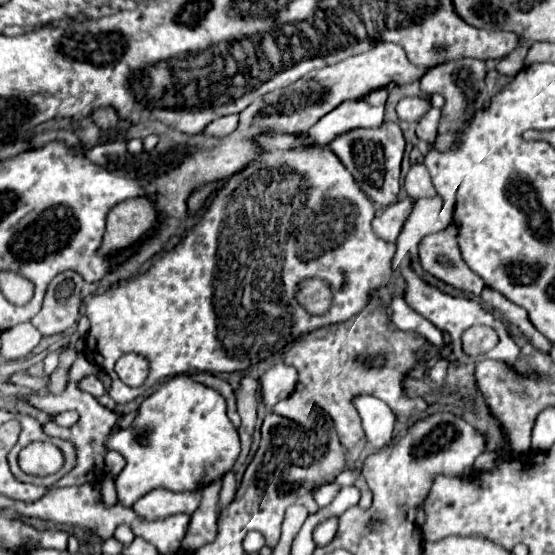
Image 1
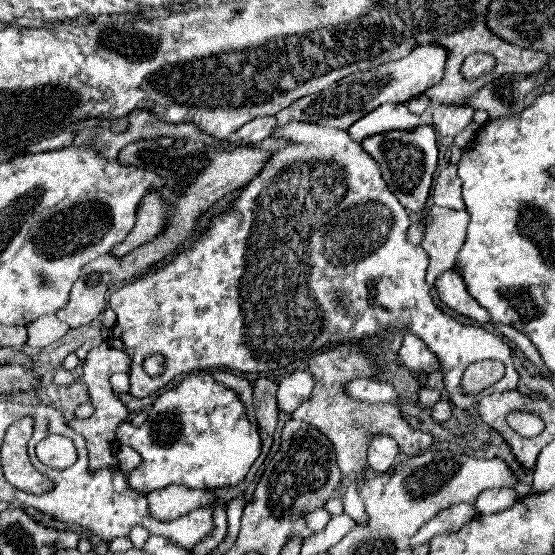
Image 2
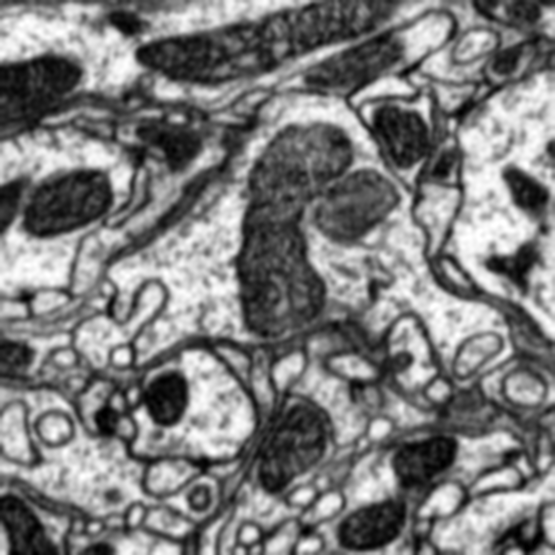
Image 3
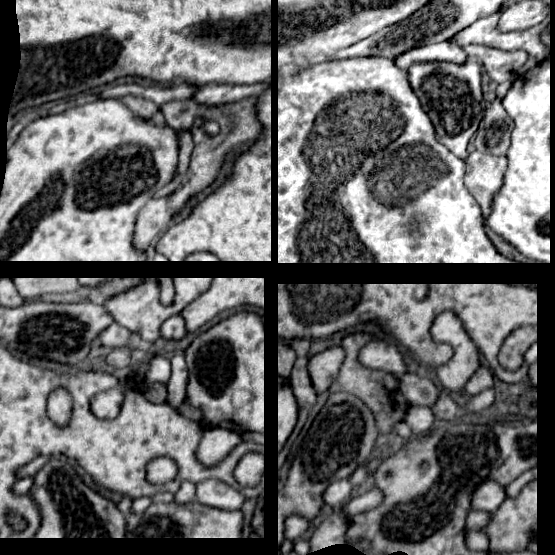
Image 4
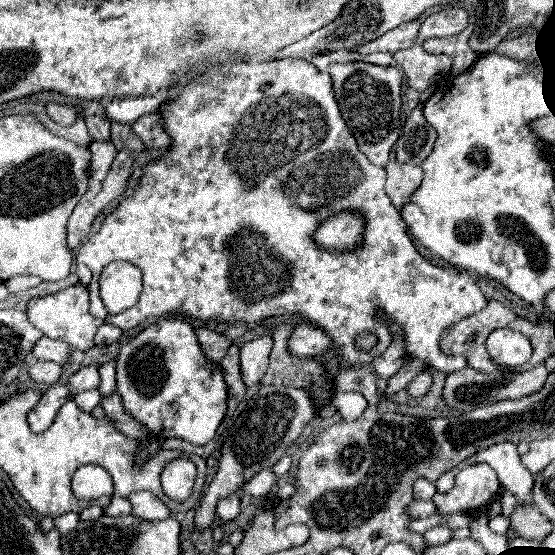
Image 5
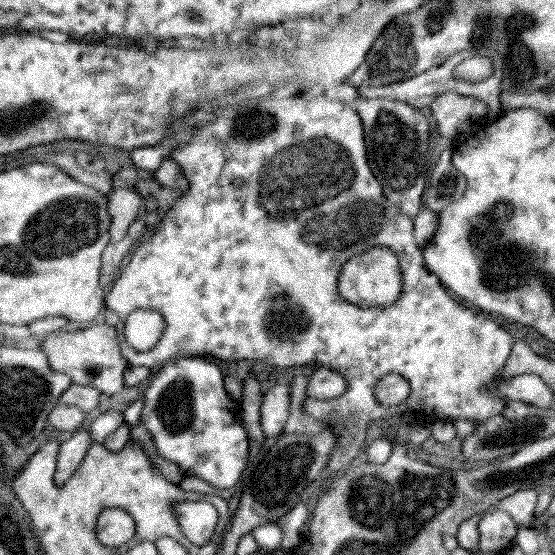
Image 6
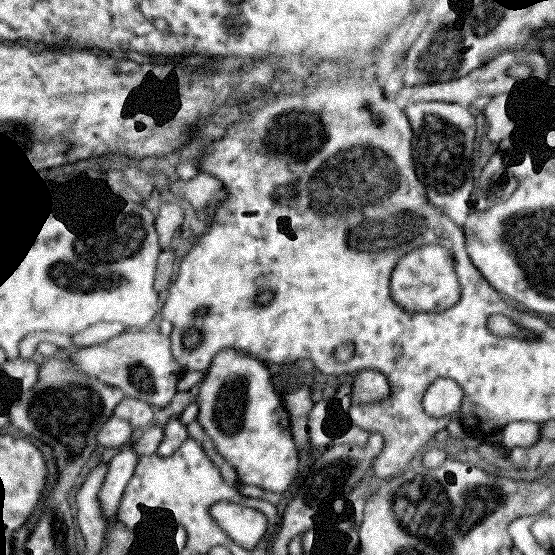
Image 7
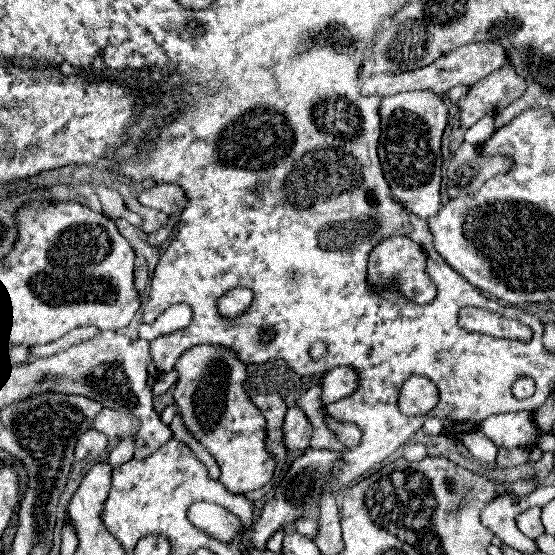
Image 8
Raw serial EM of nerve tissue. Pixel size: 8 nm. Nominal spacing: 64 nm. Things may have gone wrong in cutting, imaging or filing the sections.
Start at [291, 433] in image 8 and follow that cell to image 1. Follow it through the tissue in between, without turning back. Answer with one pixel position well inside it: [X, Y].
[278, 383]

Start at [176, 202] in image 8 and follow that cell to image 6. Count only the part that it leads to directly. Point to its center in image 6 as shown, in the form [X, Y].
[169, 176]

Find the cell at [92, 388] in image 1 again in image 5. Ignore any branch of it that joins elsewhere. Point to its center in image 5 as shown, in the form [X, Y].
[108, 334]

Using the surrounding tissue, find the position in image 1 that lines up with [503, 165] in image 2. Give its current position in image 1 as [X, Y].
[468, 151]

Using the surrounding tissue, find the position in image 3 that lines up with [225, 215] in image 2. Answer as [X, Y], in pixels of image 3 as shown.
[224, 189]

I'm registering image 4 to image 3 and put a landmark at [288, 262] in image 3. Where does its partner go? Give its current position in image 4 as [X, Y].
[341, 235]

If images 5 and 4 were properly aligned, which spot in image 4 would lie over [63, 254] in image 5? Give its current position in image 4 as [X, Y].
[141, 244]

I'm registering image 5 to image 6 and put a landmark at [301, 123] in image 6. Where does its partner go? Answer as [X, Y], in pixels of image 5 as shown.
[272, 77]

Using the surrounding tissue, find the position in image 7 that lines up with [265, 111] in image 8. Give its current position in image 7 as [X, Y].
[299, 110]

